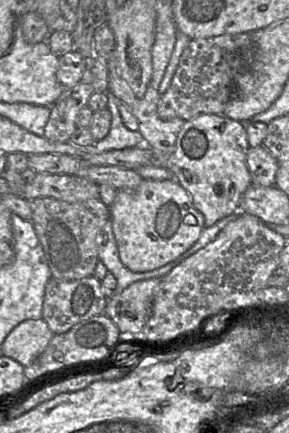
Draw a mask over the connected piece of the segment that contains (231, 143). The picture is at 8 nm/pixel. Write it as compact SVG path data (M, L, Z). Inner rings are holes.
M200 114L187 120L178 134L175 150L167 161L159 160L146 144L101 154L86 152L79 158L93 166L116 166L132 170L155 166L167 169L190 195L194 208L204 217L205 227L211 227L218 220L240 210L241 197L252 184L246 164L249 144L245 124L215 114Z

